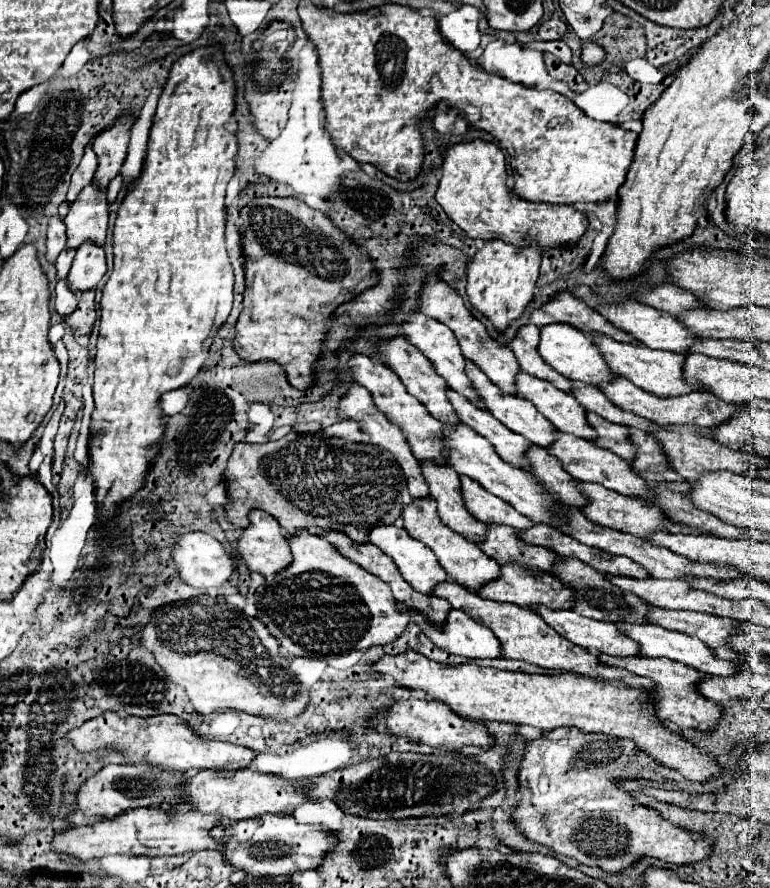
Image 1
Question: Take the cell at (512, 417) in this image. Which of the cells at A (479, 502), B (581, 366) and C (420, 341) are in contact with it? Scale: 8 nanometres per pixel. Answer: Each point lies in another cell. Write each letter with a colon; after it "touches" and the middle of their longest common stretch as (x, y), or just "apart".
A: apart
B: apart
C: touches (473, 386)

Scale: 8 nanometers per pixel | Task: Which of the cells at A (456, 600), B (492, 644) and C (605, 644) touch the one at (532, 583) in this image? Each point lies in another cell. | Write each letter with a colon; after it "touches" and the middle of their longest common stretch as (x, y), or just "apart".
A: touches (505, 602)
B: apart
C: touches (552, 608)

